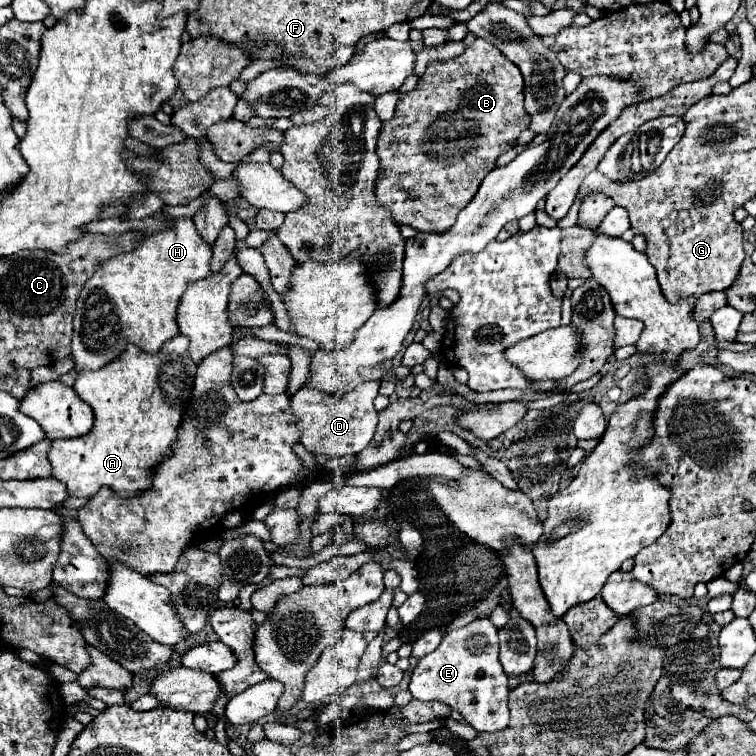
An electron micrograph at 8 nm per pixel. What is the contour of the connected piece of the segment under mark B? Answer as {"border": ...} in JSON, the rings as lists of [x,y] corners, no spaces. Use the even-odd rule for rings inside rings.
{"border":[[[476,38],[472,46],[468,46],[460,56],[452,58],[452,60],[446,60],[446,62],[434,61],[424,72],[424,76],[420,76],[416,88],[412,92],[406,92],[400,96],[400,102],[396,106],[396,112],[394,112],[394,118],[388,120],[388,122],[382,122],[382,130],[380,130],[380,136],[378,136],[378,146],[376,146],[376,154],[380,158],[380,172],[378,172],[378,180],[376,180],[376,202],[378,206],[382,208],[388,208],[394,222],[400,224],[400,226],[412,226],[420,232],[444,232],[446,228],[450,228],[454,222],[456,222],[456,216],[460,212],[460,208],[464,208],[464,204],[468,204],[468,200],[472,200],[472,196],[476,194],[476,188],[480,188],[484,176],[494,168],[494,162],[496,158],[510,150],[514,144],[516,144],[516,138],[520,136],[520,132],[528,126],[528,114],[526,114],[526,122],[524,122],[524,80],[522,80],[522,72],[518,70],[516,64],[512,64],[494,44],[490,44],[488,40],[484,38]],[[434,126],[450,126],[448,130],[456,130],[458,132],[458,156],[430,156],[426,146],[428,146],[428,130],[432,130]]]}

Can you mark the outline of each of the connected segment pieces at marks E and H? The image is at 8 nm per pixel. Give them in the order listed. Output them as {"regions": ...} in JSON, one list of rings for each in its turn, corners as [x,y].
{"regions":[[[[488,618],[448,632],[434,652],[418,660],[410,680],[414,698],[440,700],[456,708],[464,722],[478,732],[500,732],[508,726],[508,690],[508,676],[498,660],[498,628]]],[[[164,216],[168,222],[168,228],[156,234],[142,236],[136,242],[136,248],[132,252],[120,252],[104,264],[98,264],[92,278],[86,280],[74,314],[74,334],[72,334],[72,356],[76,360],[74,370],[70,370],[66,376],[60,376],[60,382],[66,386],[74,384],[74,378],[78,370],[98,370],[110,360],[118,358],[126,344],[136,344],[138,348],[144,348],[146,352],[158,352],[160,346],[178,334],[176,326],[176,306],[180,296],[186,290],[186,284],[190,280],[206,278],[210,274],[210,258],[212,258],[212,246],[204,244],[200,240],[200,234],[196,232],[192,218],[172,218]]]]}

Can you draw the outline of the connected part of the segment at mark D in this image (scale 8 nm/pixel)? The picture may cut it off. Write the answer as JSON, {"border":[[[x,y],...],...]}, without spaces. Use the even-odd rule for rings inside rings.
{"border":[[[370,380],[360,386],[356,386],[352,392],[344,394],[342,398],[338,396],[328,396],[328,392],[320,392],[316,388],[308,388],[306,384],[290,398],[292,412],[298,418],[298,428],[302,432],[300,442],[306,446],[308,452],[312,454],[326,454],[326,456],[346,456],[346,454],[358,454],[374,436],[376,424],[378,424],[378,412],[374,408],[374,398],[378,396],[380,380]]]}

